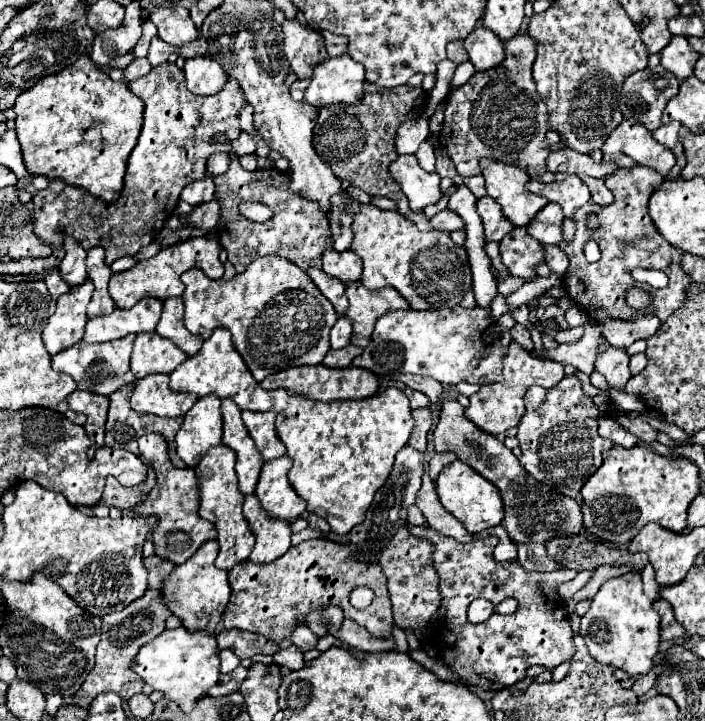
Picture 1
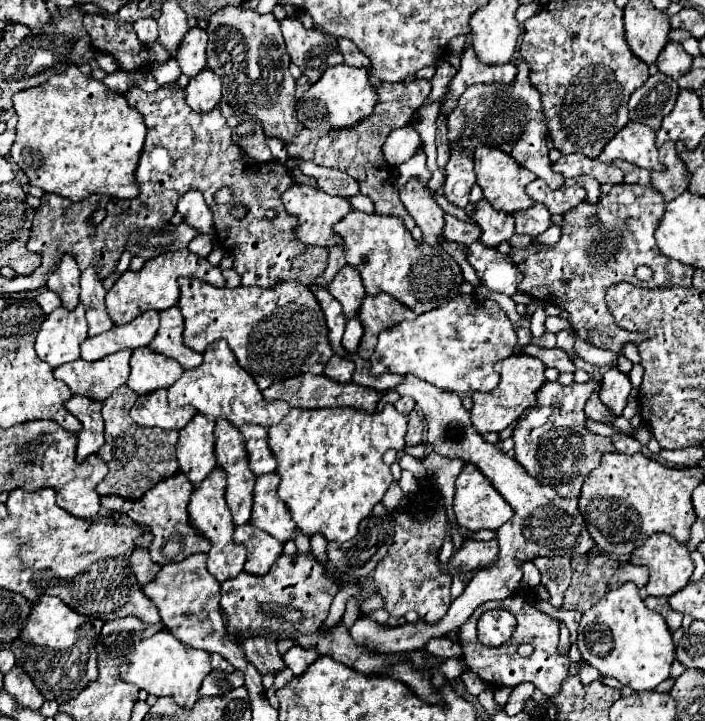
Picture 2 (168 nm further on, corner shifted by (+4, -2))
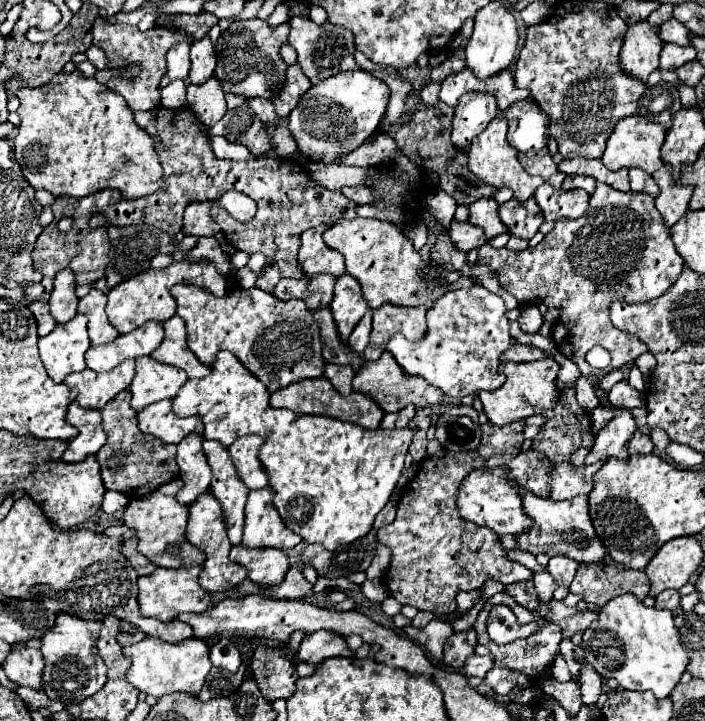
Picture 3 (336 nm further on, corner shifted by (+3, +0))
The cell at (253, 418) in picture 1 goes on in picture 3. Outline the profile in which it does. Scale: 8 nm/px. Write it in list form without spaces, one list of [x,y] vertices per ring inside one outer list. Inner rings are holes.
[[[249,436],[249,438],[237,438],[237,442],[229,446],[229,454],[235,464],[235,470],[249,490],[259,490],[267,486],[267,474],[257,458],[261,444],[263,438]]]

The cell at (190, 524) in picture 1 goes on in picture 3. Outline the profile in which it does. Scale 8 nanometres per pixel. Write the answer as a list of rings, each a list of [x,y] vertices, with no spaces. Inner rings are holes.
[[[175,478],[173,482],[157,488],[155,492],[147,494],[145,498],[131,500],[123,512],[123,522],[127,528],[135,530],[139,544],[137,550],[147,556],[155,566],[163,568],[183,568],[183,566],[201,566],[205,562],[205,554],[187,542],[185,526],[187,526],[187,506],[175,502],[175,494],[181,490],[181,480]]]

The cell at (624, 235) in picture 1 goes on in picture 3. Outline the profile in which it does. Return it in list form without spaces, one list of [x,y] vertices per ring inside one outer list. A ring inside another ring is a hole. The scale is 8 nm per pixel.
[[[597,182],[597,188],[589,198],[585,216],[573,222],[557,222],[535,248],[523,252],[511,252],[507,248],[497,250],[491,244],[485,244],[479,250],[477,264],[489,266],[497,274],[501,288],[521,304],[543,302],[549,308],[561,310],[551,338],[557,344],[557,350],[575,362],[583,376],[595,386],[599,386],[601,378],[611,370],[629,366],[647,352],[647,346],[637,336],[621,332],[611,324],[611,304],[615,300],[635,304],[659,298],[673,286],[685,268],[669,230],[665,230],[661,222],[653,198],[649,198],[649,194],[617,192],[601,182]],[[593,346],[609,350],[611,364],[605,370],[591,368],[585,362],[585,354]]]

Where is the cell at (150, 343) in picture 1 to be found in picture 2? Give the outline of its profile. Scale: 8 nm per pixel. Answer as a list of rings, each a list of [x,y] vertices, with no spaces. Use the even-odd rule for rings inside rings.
[[[144,346],[132,352],[130,378],[126,384],[136,394],[148,394],[156,388],[172,386],[182,376],[182,372],[184,368],[178,364],[178,360],[152,352],[148,346]]]

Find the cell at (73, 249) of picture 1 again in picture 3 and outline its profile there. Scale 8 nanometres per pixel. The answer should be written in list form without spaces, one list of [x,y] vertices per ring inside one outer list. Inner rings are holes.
[[[61,270],[55,276],[55,290],[49,298],[49,312],[57,324],[69,322],[77,314],[77,302],[75,296],[75,274],[71,270]]]

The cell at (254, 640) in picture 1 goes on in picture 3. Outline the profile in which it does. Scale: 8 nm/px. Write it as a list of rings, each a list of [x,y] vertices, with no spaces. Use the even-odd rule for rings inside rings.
[[[259,646],[253,654],[251,672],[261,694],[269,698],[269,702],[277,698],[287,700],[293,696],[299,676],[295,672],[295,664],[283,658],[281,650],[269,650],[265,646]]]

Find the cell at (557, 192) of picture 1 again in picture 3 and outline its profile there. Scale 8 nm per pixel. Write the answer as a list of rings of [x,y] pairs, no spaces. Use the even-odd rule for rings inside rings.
[[[543,184],[535,190],[533,198],[537,200],[539,208],[543,210],[543,216],[547,222],[557,220],[575,220],[585,214],[589,194],[585,190],[555,190],[549,184]]]

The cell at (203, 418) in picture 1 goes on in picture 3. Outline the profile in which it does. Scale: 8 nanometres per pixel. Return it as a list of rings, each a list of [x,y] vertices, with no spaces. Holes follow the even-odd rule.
[[[189,434],[181,446],[177,446],[177,464],[179,478],[183,480],[183,488],[177,492],[177,502],[191,506],[201,494],[209,490],[209,464],[201,454],[203,438],[197,434]]]

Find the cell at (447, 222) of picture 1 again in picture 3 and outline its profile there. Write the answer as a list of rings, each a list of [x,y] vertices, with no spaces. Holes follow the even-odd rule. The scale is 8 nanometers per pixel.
[[[457,220],[451,222],[449,236],[451,236],[451,242],[455,244],[455,248],[461,252],[471,252],[473,248],[481,248],[487,242],[481,228],[473,226],[469,222],[457,222]]]

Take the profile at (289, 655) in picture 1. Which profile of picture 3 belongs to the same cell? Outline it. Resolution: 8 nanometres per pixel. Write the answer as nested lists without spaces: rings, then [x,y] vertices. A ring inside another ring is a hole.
[[[317,630],[303,638],[297,654],[299,654],[299,662],[321,664],[327,658],[351,656],[353,652],[347,648],[345,638],[341,634],[329,630]]]

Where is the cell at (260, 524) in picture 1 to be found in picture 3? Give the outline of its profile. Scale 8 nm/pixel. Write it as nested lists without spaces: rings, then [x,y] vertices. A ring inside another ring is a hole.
[[[233,546],[229,558],[231,562],[243,564],[249,572],[249,580],[259,586],[283,582],[291,568],[283,550],[245,550],[245,546]]]

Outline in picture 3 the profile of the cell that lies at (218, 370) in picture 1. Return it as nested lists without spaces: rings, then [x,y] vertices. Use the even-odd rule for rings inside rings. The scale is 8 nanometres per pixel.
[[[217,354],[217,362],[211,368],[211,376],[203,380],[187,380],[181,394],[173,400],[173,412],[181,418],[201,416],[205,426],[205,440],[217,440],[229,448],[235,438],[257,434],[267,438],[277,424],[287,426],[295,420],[291,410],[277,410],[269,406],[269,392],[261,380],[257,380],[245,366],[231,354]]]

